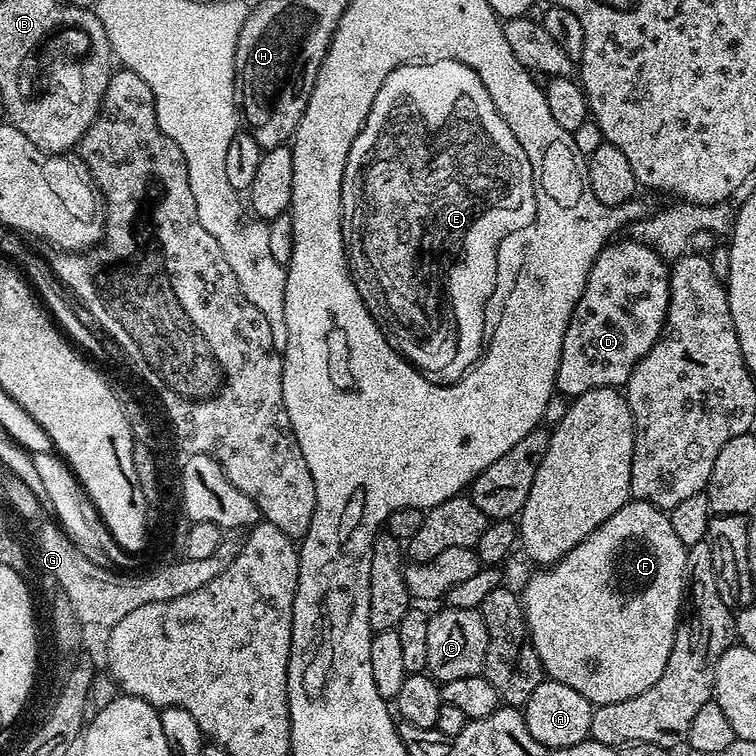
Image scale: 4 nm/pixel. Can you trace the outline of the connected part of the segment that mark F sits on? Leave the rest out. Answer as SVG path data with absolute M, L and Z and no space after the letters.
M632 498L628 503L623 504L613 516L606 518L606 522L598 526L598 530L594 530L582 543L574 546L574 550L570 550L557 564L536 570L536 573L524 584L522 603L524 617L528 623L528 634L532 638L534 650L538 650L538 658L544 667L545 677L570 686L570 690L578 690L578 694L582 694L582 698L586 698L594 706L626 702L642 694L642 690L650 690L650 686L654 686L654 682L662 678L662 670L666 670L666 662L674 646L676 625L682 612L682 597L686 592L685 566L686 545L678 542L678 534L674 534L671 515L663 508L655 508L653 504L648 504L644 500Z

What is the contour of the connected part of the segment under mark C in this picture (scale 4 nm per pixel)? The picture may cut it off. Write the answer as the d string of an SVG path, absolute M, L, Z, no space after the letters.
M441 607L441 612L432 612L428 618L426 637L427 675L441 685L458 678L479 676L486 662L486 626L479 611L474 608Z

